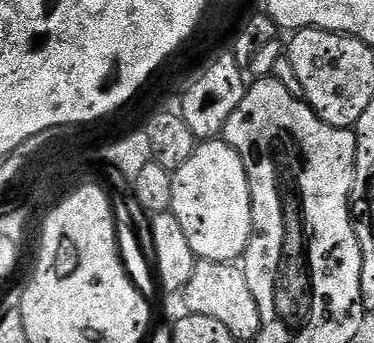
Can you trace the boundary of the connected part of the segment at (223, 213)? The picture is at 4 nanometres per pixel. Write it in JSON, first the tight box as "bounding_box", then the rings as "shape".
{"bounding_box":[171,140,253,262],"shape":[[[205,140],[195,148],[195,152],[191,152],[191,160],[187,160],[187,164],[183,164],[178,170],[172,171],[173,183],[171,184],[171,213],[175,216],[175,220],[179,220],[179,225],[183,227],[183,232],[187,232],[187,240],[191,240],[191,252],[197,255],[198,259],[206,258],[212,262],[232,262],[244,259],[245,249],[253,235],[253,220],[251,212],[251,188],[247,180],[247,172],[243,160],[240,159],[239,152],[235,152],[235,148],[228,145],[224,140]]]}

